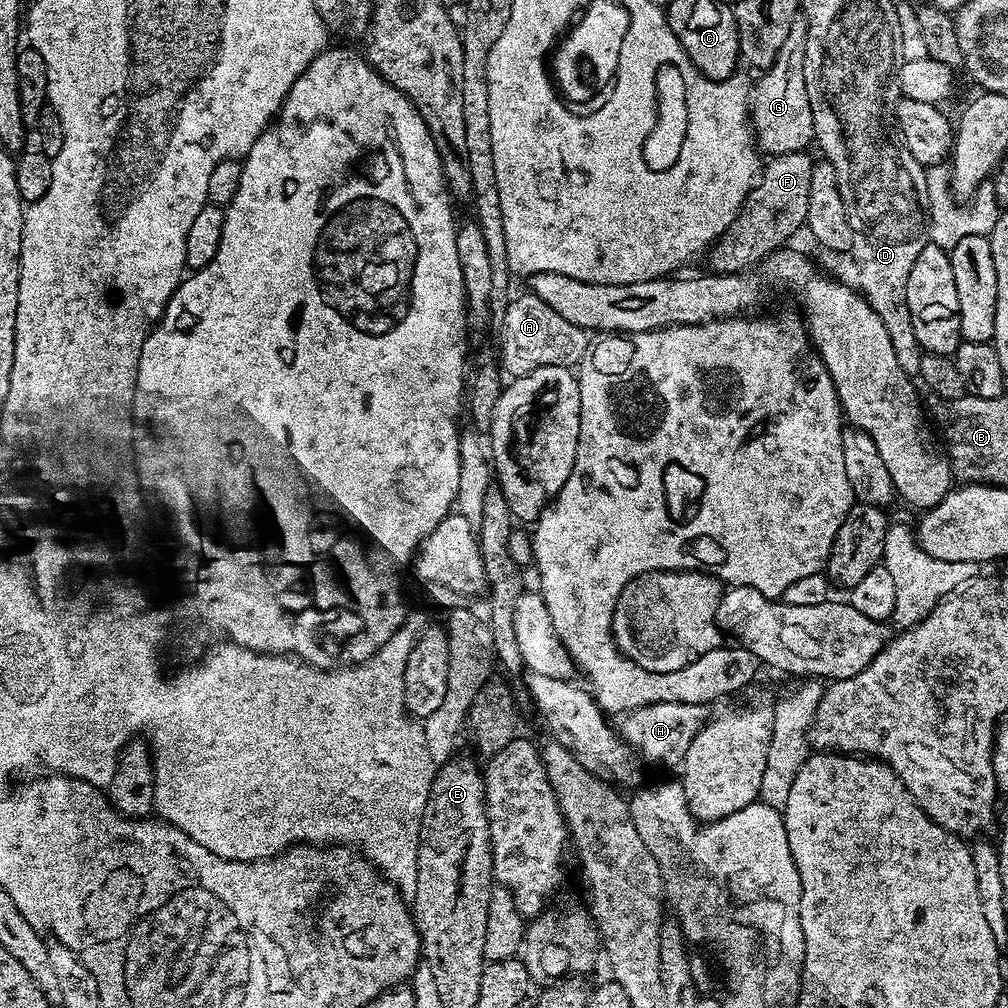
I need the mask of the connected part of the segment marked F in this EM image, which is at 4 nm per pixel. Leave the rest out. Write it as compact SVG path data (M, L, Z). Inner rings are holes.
M807 151L787 152L763 161L758 179L744 199L739 214L719 240L708 249L706 261L713 273L744 274L756 263L767 261L799 228L805 227L810 202L810 174L814 163Z

